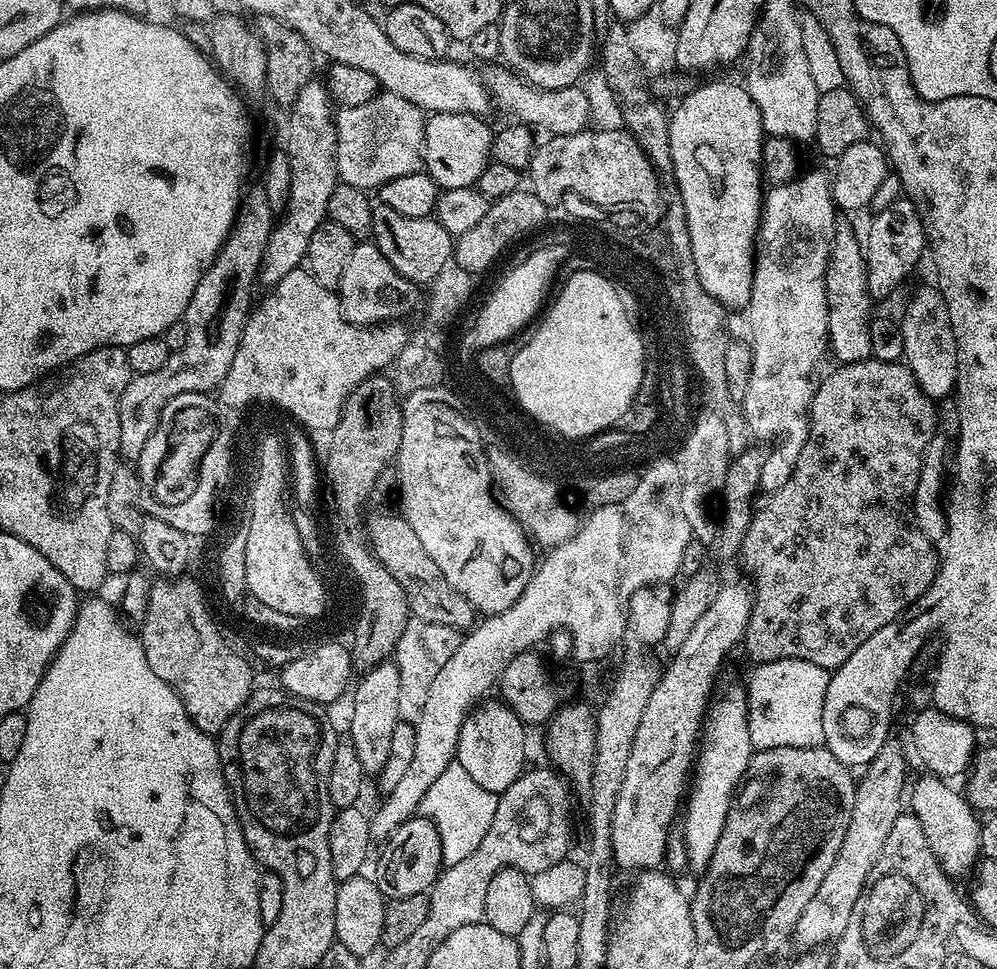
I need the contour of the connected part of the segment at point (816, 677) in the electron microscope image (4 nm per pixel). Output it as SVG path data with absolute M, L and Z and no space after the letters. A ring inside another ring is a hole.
M798 658L775 660L769 664L757 663L753 668L756 669L746 683L748 729L753 749L821 747L824 742L822 706L826 702L829 669Z

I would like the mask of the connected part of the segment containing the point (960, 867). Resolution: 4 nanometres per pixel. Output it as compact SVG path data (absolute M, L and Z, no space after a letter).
M924 774L924 777L917 782L916 785L911 785L910 788L910 804L912 800L911 815L918 818L918 822L922 826L922 834L926 834L926 842L930 842L930 850L934 854L934 858L940 863L940 869L944 871L950 878L956 876L964 876L973 871L978 863L980 851L980 825L981 817L976 809L969 806L967 799L959 791L956 792L951 788L952 784L947 779L941 779L938 776Z

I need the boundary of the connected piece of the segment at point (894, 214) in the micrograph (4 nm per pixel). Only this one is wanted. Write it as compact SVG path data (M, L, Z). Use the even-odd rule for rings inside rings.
M899 198L871 218L868 244L866 240L863 245L864 261L868 267L868 293L872 295L873 301L880 302L919 266L920 259L926 256L926 237L922 218L907 198Z

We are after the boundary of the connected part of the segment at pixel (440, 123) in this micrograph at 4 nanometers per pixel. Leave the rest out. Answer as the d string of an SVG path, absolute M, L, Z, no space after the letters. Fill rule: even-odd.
M433 112L424 122L423 167L441 189L473 187L492 160L492 133L484 116L469 112Z

